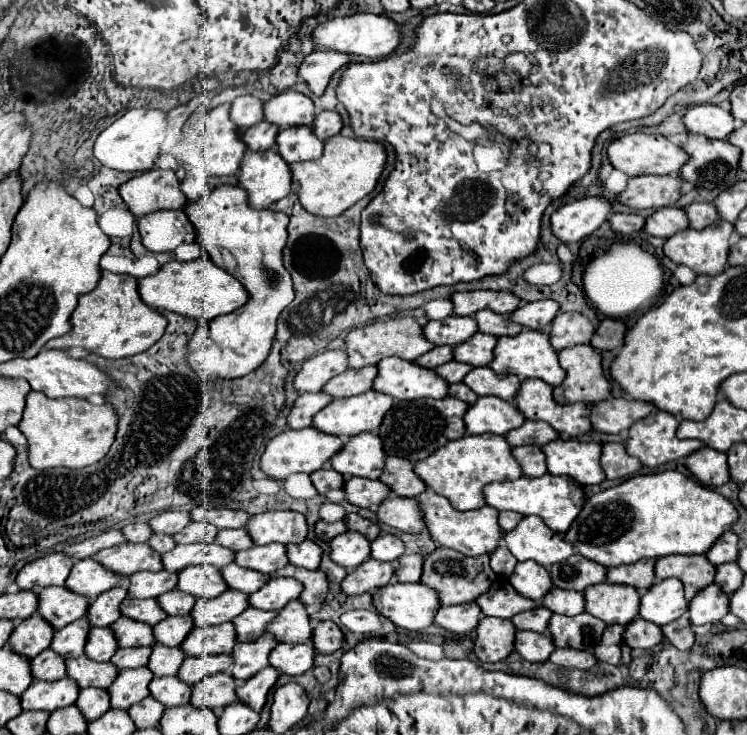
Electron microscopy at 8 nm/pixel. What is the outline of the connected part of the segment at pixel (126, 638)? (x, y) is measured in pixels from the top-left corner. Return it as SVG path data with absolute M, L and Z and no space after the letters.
M119 618L115 624L111 624L111 632L115 632L115 638L119 640L121 648L129 646L153 646L153 628L149 624L135 622L131 618Z

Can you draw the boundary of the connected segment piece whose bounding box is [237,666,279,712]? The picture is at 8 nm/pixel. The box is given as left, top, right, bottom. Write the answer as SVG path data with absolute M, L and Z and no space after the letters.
M273 666L263 668L263 670L257 672L253 678L249 678L245 684L239 684L239 686L237 686L237 698L239 698L243 704L251 706L251 710L261 712L261 708L263 708L265 702L267 702L269 690L271 690L273 684L277 682L277 676L279 676L279 672L277 672Z

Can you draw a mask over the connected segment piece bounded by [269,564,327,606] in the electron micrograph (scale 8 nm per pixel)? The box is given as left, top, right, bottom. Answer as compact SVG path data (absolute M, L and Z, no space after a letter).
M283 566L279 568L279 572L269 574L271 578L295 578L303 584L303 592L299 596L299 600L305 606L313 606L313 604L321 604L325 594L327 594L327 576L319 570L305 570L305 568L295 568L295 566Z

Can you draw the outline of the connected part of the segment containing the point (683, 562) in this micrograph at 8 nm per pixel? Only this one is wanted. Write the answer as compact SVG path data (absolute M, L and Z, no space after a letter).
M663 556L655 562L655 578L679 578L685 588L687 600L691 600L701 588L713 584L715 566L705 556Z

